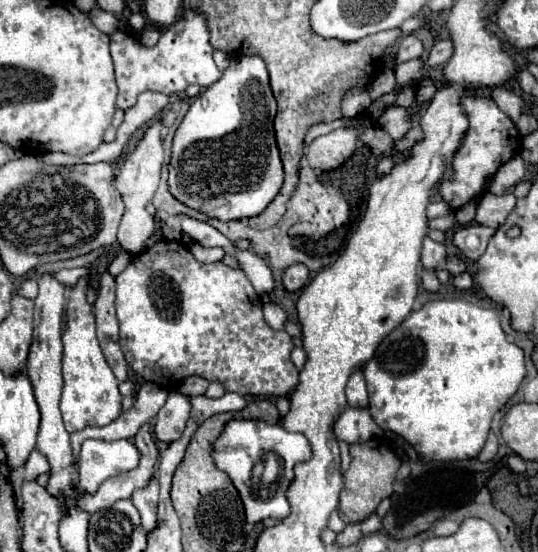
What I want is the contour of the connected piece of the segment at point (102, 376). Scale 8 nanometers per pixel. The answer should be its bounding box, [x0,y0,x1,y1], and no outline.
[61,280,121,432]

